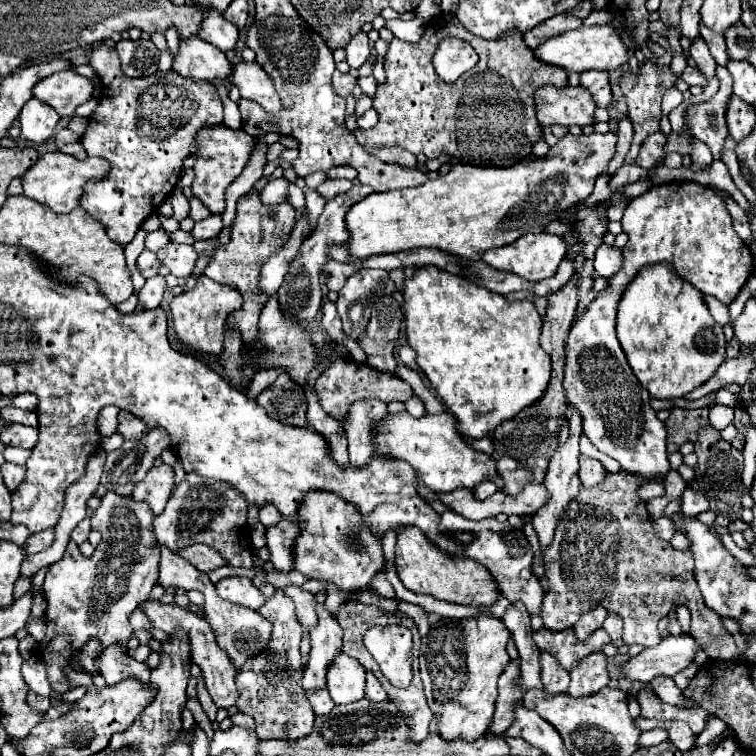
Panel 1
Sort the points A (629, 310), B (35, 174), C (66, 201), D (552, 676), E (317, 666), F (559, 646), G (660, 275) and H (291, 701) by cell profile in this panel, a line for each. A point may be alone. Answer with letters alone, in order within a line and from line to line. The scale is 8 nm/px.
A G
B C
D
E
F
H

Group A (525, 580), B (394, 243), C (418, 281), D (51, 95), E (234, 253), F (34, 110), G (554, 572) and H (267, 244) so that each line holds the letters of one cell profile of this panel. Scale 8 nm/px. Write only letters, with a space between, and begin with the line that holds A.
A
B
C
D
E H
F
G

